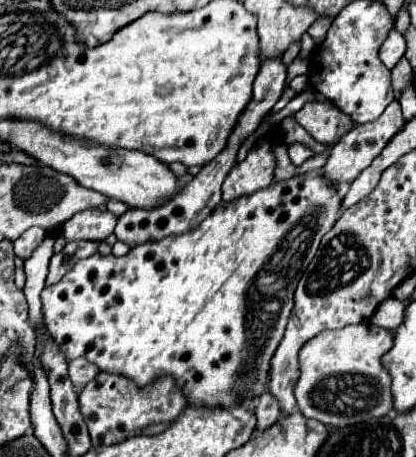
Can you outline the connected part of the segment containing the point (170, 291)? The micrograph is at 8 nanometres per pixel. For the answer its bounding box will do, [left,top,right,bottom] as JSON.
[43,59,341,409]

